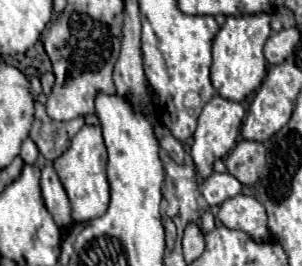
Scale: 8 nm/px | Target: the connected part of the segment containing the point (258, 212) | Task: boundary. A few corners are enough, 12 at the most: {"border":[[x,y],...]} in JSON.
{"border":[[248,195],[220,205],[218,219],[254,241],[272,241],[266,209]]}

